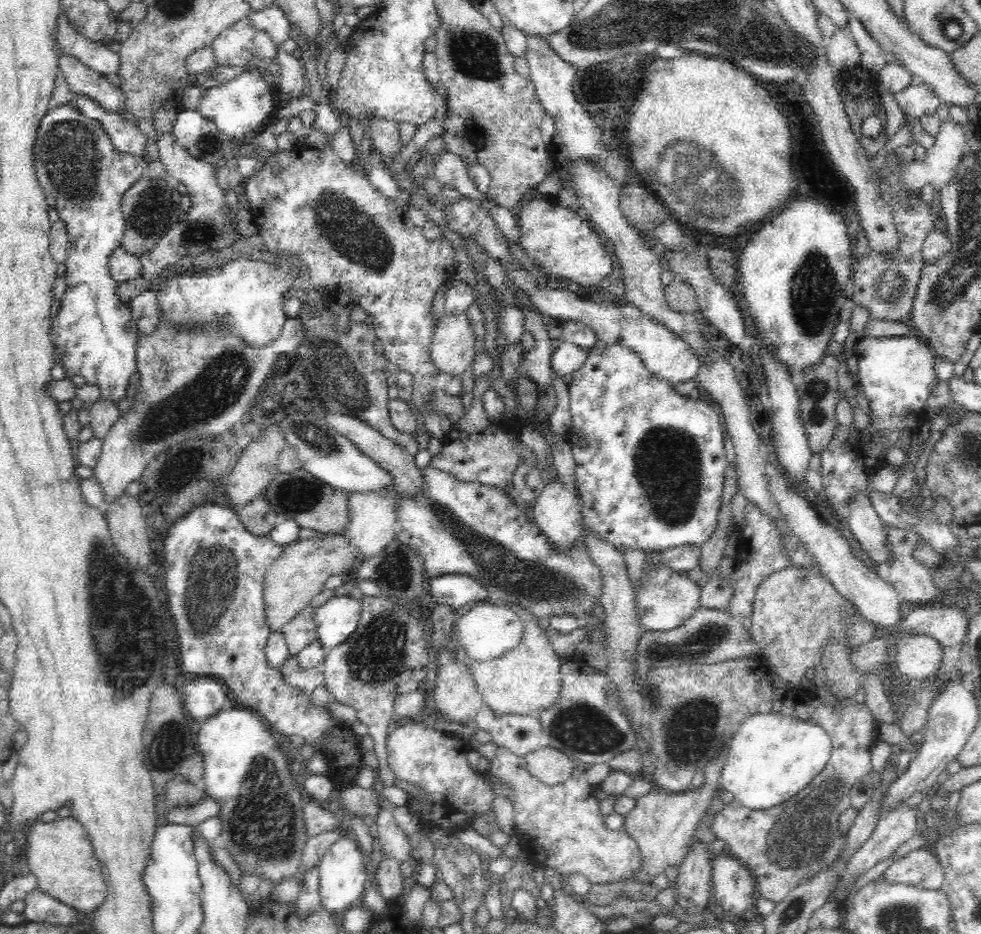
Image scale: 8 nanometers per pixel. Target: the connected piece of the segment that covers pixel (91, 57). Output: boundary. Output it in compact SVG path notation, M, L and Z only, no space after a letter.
M64 14L58 20L58 44L64 56L76 58L90 70L100 72L102 76L118 74L120 70L120 56L112 52L108 46L90 42L84 36L78 36L74 28L70 28L70 22L68 18L64 18Z

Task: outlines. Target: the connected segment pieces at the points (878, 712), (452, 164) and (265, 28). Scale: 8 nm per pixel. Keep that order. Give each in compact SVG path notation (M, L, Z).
M868 674L868 676L862 678L862 682L864 682L864 692L866 692L864 706L870 708L874 720L878 720L882 724L884 722L886 724L898 724L898 720L894 716L894 710L892 710L892 702L884 692L882 680L874 674Z
M436 154L436 172L440 174L442 178L442 184L448 184L452 188L456 188L462 196L470 196L472 200L478 200L478 202L484 202L488 194L482 194L476 190L474 182L470 180L470 174L468 174L468 166L466 166L466 160L456 156L456 154Z
M274 4L260 12L250 12L248 20L250 20L254 32L266 32L274 40L274 44L284 46L286 42L290 42L292 24L288 22L288 18L280 6Z

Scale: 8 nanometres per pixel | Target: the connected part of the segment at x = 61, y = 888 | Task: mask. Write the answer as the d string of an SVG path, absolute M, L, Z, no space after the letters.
M58 818L54 822L34 824L26 836L28 868L38 878L38 888L62 904L80 910L84 918L92 916L102 902L106 902L108 886L102 874L102 864L94 852L94 846L86 834L86 828L70 818Z

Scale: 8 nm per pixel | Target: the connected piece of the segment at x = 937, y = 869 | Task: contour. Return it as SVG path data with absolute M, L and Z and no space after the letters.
M920 848L890 864L882 874L888 884L920 886L926 890L940 890L944 884L944 868L934 850Z

